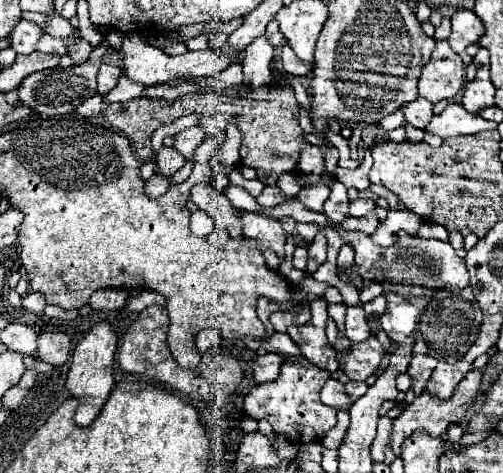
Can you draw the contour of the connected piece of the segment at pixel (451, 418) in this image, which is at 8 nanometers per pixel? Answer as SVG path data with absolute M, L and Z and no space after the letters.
M468 371L468 375L464 375L464 379L458 383L458 391L454 391L452 399L436 399L434 395L430 395L430 393L424 389L424 393L422 393L418 399L414 399L414 403L412 403L410 407L406 407L398 419L394 419L394 431L392 431L392 435L390 435L394 455L400 455L404 439L408 439L408 437L410 437L414 431L418 431L418 429L426 429L428 433L434 433L434 437L440 437L442 433L446 433L446 429L448 429L452 423L462 423L464 415L468 413L468 409L472 407L472 403L474 403L476 397L478 397L480 381L482 381L482 373L480 373L480 371Z

